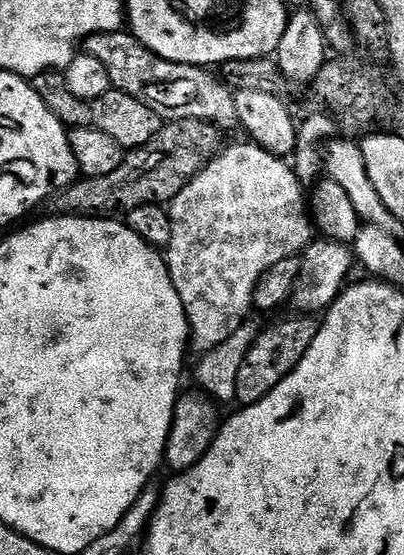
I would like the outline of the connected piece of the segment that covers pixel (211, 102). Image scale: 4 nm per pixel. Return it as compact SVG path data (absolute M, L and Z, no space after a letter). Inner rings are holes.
M129 30L105 31L84 40L85 54L98 58L108 69L113 90L122 91L136 101L148 105L163 120L191 119L211 123L223 133L239 126L234 92L213 70L193 67L191 63L173 63L152 53Z

